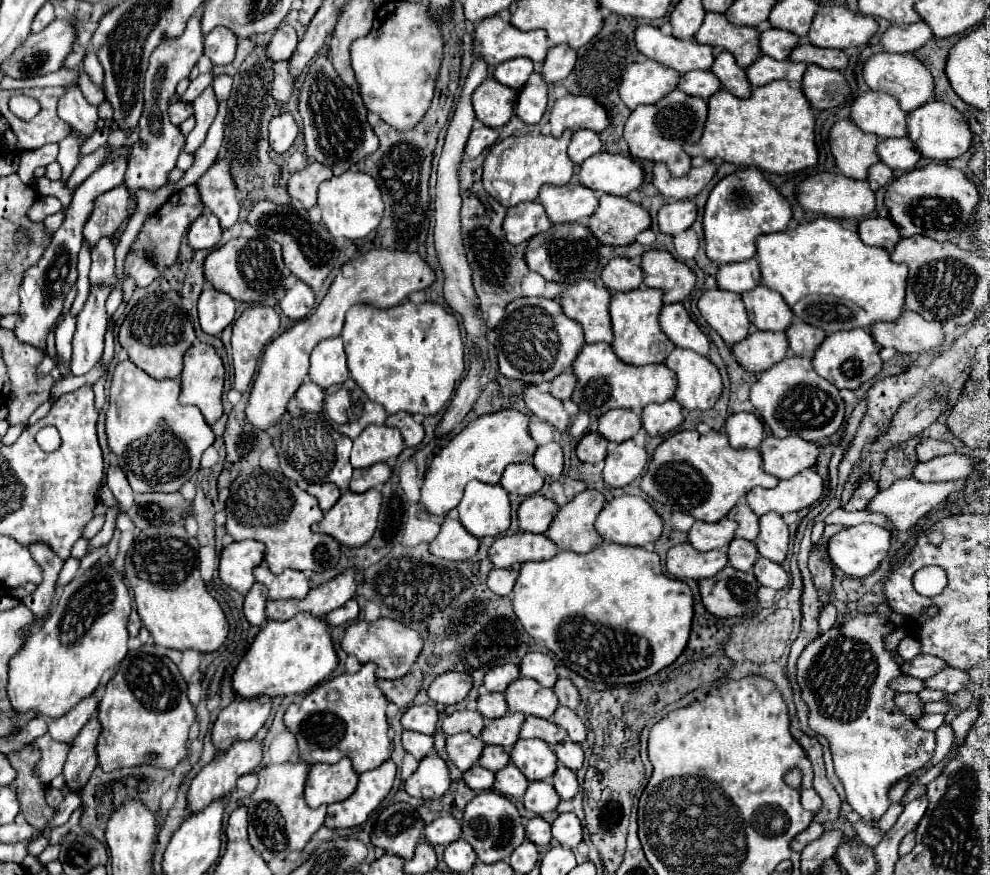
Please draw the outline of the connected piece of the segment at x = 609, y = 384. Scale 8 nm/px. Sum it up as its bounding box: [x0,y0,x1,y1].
[571,342,677,416]

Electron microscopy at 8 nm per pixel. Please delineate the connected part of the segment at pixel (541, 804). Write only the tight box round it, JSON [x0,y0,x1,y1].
[523,780,559,816]

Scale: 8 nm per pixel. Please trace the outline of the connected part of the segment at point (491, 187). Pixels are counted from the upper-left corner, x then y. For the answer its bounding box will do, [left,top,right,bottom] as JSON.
[483,130,573,208]

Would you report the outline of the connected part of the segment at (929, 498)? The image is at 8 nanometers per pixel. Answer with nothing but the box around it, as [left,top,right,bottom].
[867,478,965,530]

